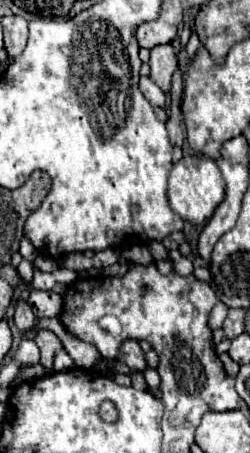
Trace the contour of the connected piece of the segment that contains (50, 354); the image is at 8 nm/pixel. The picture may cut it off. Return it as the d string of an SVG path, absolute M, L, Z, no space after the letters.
M40 330L38 336L36 336L36 344L40 348L40 364L46 368L46 372L52 370L52 360L54 360L54 354L62 348L60 340L56 338L56 334L52 334L50 330Z

